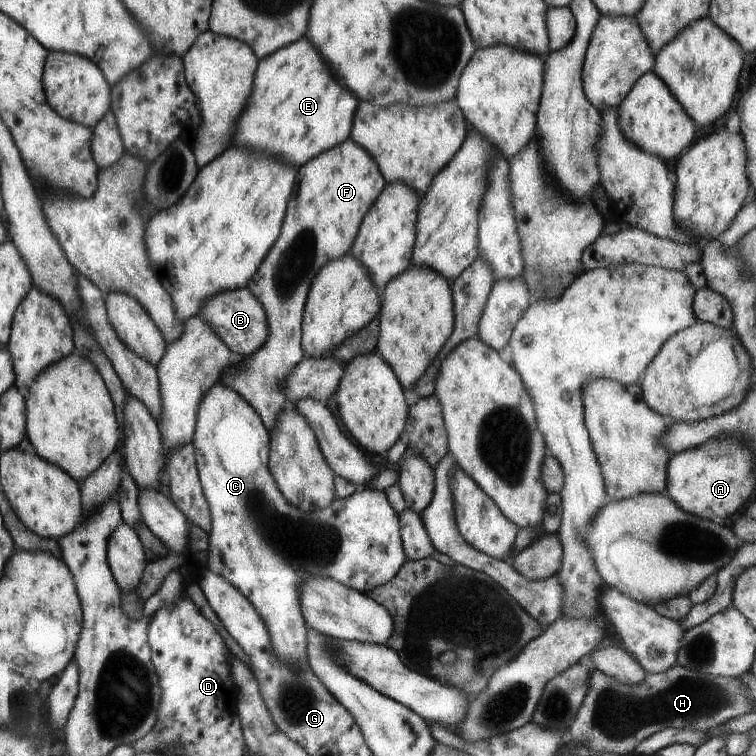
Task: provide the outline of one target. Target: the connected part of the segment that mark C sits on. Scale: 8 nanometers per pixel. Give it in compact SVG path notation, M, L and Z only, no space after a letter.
M214 386L206 398L202 398L202 406L198 410L198 422L196 422L196 430L194 430L194 438L192 438L192 444L194 445L194 454L196 457L196 464L198 467L198 474L200 482L204 490L204 496L210 506L210 514L212 518L212 526L208 531L208 548L206 550L208 554L207 567L210 570L214 570L216 574L220 574L224 580L228 580L230 584L234 584L242 594L254 605L254 608L258 611L258 614L262 616L268 632L270 635L270 642L272 642L272 648L276 652L278 658L282 658L286 664L292 664L292 666L300 666L304 662L308 662L308 648L306 648L306 632L307 624L302 616L302 606L300 606L300 588L304 582L316 578L316 576L322 576L322 578L332 578L344 586L350 586L362 594L390 582L391 578L394 578L395 574L398 574L398 570L404 566L406 562L406 554L404 554L404 546L402 546L402 537L400 536L400 515L396 514L390 506L386 491L378 492L378 490L370 490L370 488L358 489L354 494L344 499L334 499L334 502L330 502L330 506L322 508L322 510L300 510L298 506L292 506L280 492L276 480L269 469L269 444L270 435L262 418L256 409L240 396L240 394L232 392L232 390L226 390L222 386Z

